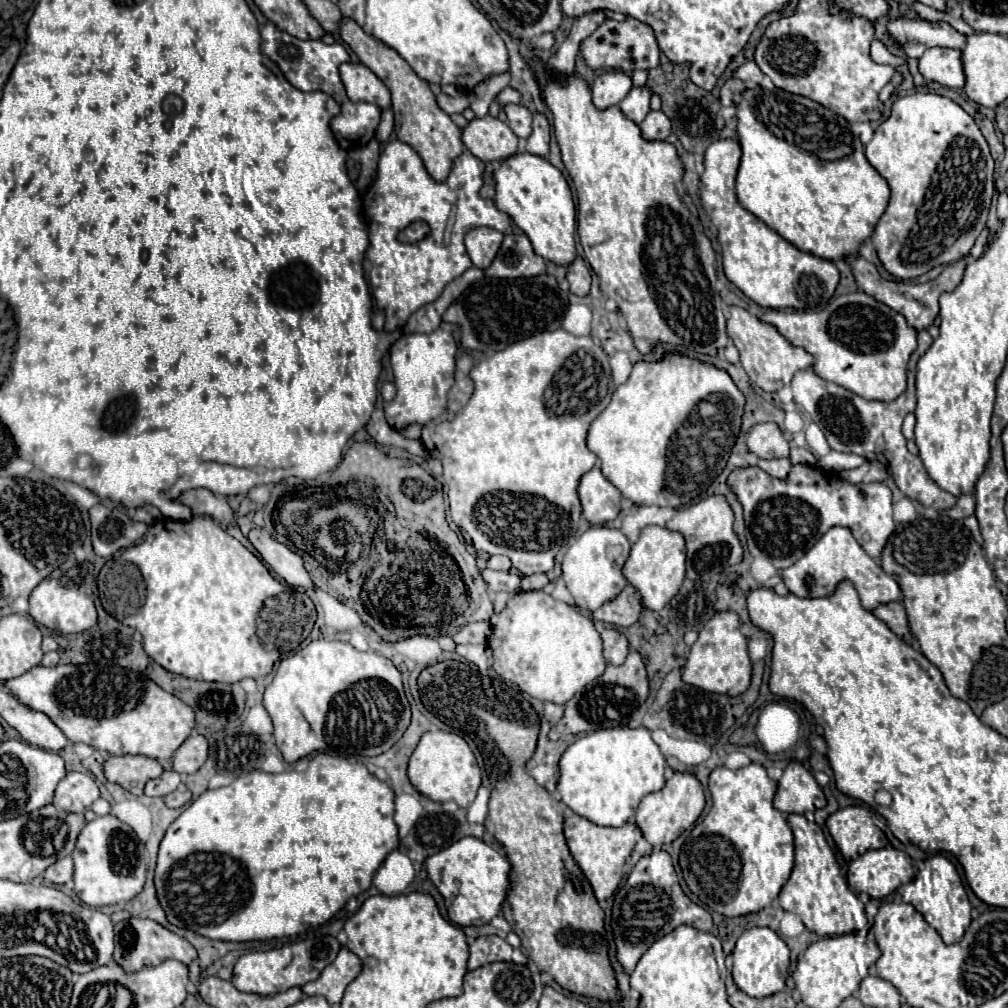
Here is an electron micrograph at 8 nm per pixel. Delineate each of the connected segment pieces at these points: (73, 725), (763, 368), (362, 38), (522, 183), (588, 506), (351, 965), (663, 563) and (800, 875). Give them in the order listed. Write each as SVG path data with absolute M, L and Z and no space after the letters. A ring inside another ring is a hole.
M58 664L54 668L34 666L22 676L6 680L4 686L12 696L18 698L18 702L30 710L46 714L64 732L68 746L59 754L65 761L66 774L82 772L96 779L90 769L82 764L86 760L91 770L99 770L100 756L96 752L102 756L106 754L102 758L104 762L110 756L126 754L166 760L176 752L176 748L180 748L194 728L192 708L188 708L176 696L164 692L144 674L120 666L112 666L108 670L100 670L90 664Z
M740 306L728 308L728 336L740 352L740 362L750 376L750 380L766 392L776 392L778 388L790 384L792 376L798 370L810 370L814 358L800 346L792 346L788 338L784 338L772 324L762 322L758 316L748 314Z
M350 18L342 20L340 36L344 42L348 42L352 52L360 58L360 62L366 64L388 86L388 90L392 94L392 108L396 114L396 138L400 142L406 142L408 146L412 146L412 150L422 158L428 174L436 182L444 182L450 174L454 158L458 158L462 154L464 144L460 140L460 128L436 104L436 96L434 96L430 84L426 80L418 78L416 72L410 68L410 64L404 58L400 58L392 48L388 48L386 44L368 36L354 20L350 20Z
M518 152L504 158L500 162L500 168L494 170L492 176L496 208L506 212L514 220L514 224L526 232L536 254L562 266L570 264L576 256L576 208L562 172L542 156Z
M594 466L580 478L578 496L582 502L582 516L590 524L604 524L620 512L620 492L602 476L600 468Z
M340 948L336 960L322 970L320 978L304 984L302 992L308 996L324 996L330 1004L338 1004L342 1000L346 986L360 974L360 970L360 958L348 948Z
M646 526L638 542L632 546L622 574L638 590L644 608L660 610L668 600L672 600L684 582L684 558L684 538L678 532L668 532L660 526Z
M788 814L788 824L794 834L794 868L788 882L780 890L780 906L786 912L798 914L804 926L818 936L840 936L866 928L868 920L864 914L864 904L842 878L840 866L822 828L806 820L802 814Z

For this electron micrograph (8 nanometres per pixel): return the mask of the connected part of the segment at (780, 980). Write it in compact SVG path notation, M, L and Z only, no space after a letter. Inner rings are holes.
M750 928L746 930L732 952L734 964L732 964L732 978L736 986L746 992L752 998L766 998L776 992L782 992L786 988L788 968L790 968L790 950L786 942L770 928Z

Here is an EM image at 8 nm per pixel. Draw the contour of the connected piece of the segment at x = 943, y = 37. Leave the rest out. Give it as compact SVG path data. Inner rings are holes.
M898 18L888 24L888 32L906 48L908 58L920 58L932 46L958 48L958 50L966 46L966 36L954 30L948 22Z

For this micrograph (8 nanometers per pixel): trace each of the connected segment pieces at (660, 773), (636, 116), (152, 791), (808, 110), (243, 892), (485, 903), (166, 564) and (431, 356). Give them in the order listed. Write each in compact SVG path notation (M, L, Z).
M621 726L610 730L596 730L582 738L578 738L572 746L566 748L566 752L560 758L560 776L556 790L562 796L562 802L572 808L578 816L598 824L598 826L622 826L626 824L640 804L640 800L650 794L658 792L664 786L664 768L666 760L660 752L658 744L652 740L652 732L648 728L628 728Z
M642 86L642 88L632 88L632 90L628 92L628 96L626 96L618 106L620 106L622 114L624 114L628 120L640 124L640 122L646 118L646 114L650 112L648 102L650 102L650 92L648 92L646 86Z
M170 770L170 772L164 772L160 778L148 780L144 794L146 796L166 796L166 794L174 792L180 786L180 782L182 782L182 776L174 770Z
M762 86L748 88L736 96L736 120L738 144L742 148L736 176L738 202L804 252L834 262L842 260L846 254L856 254L860 242L872 234L876 222L884 214L890 188L868 164L862 142L858 136L850 134L850 124L838 114L834 122L834 112L810 98Z
M270 754L264 760L262 770L250 772L248 776L240 776L230 786L202 792L166 830L158 850L154 886L156 886L158 902L164 908L170 924L178 928L188 928L200 936L206 936L210 940L222 940L222 942L248 942L248 940L272 940L282 936L294 936L304 932L306 926L320 926L328 922L348 902L348 898L354 898L364 890L368 890L376 868L380 868L380 864L384 862L384 856L388 856L388 852L398 848L398 828L394 824L394 792L386 782L376 780L376 776L372 776L364 764L360 762L352 764L342 756L316 754L304 772L296 772L296 770L284 772L286 770L284 760L280 756Z
M468 836L464 840L458 840L456 844L450 846L450 850L440 850L440 852L428 856L424 860L424 866L426 866L426 872L428 872L428 880L438 888L438 892L444 898L448 918L456 926L482 926L482 924L488 924L490 918L500 914L500 906L502 906L504 896L508 892L510 864L508 864L506 856L502 856L500 852L496 852L494 848L484 844L480 838Z
M194 516L188 522L178 522L178 520L168 520L162 518L160 522L156 522L154 526L150 526L150 530L146 532L144 540L136 546L126 548L122 554L110 558L100 574L98 574L98 592L100 592L100 602L102 608L114 616L118 622L132 626L134 630L138 630L142 634L142 646L144 652L162 668L166 668L172 674L180 674L186 678L194 678L194 680L206 680L206 682L240 682L244 678L260 678L266 676L274 662L282 656L282 652L290 652L296 650L312 632L312 626L316 622L316 608L314 602L304 594L304 592L296 592L296 606L294 606L294 592L290 586L278 582L268 570L266 566L248 550L244 548L236 538L232 538L226 530L222 530L218 526L216 520L212 520L210 516Z
M442 322L438 330L434 330L432 334L404 334L402 338L398 338L392 348L390 348L390 364L392 364L392 372L394 372L394 380L396 380L396 396L390 402L384 402L384 414L388 424L394 430L404 430L410 424L428 424L434 418L438 418L444 408L446 408L446 394L452 386L454 380L454 368L456 368L456 340L452 336L452 324Z

